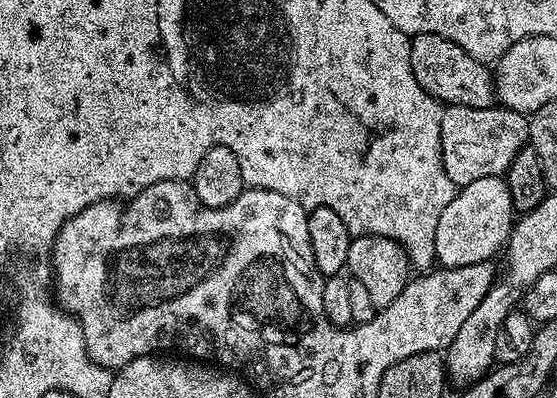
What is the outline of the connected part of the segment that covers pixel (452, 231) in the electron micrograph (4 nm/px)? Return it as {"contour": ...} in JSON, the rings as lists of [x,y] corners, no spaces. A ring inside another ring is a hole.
{"contour":[[[499,175],[479,177],[458,190],[457,196],[439,213],[439,225],[435,228],[433,254],[441,267],[462,267],[476,263],[488,263],[509,241],[513,232],[515,212],[509,186]]]}

